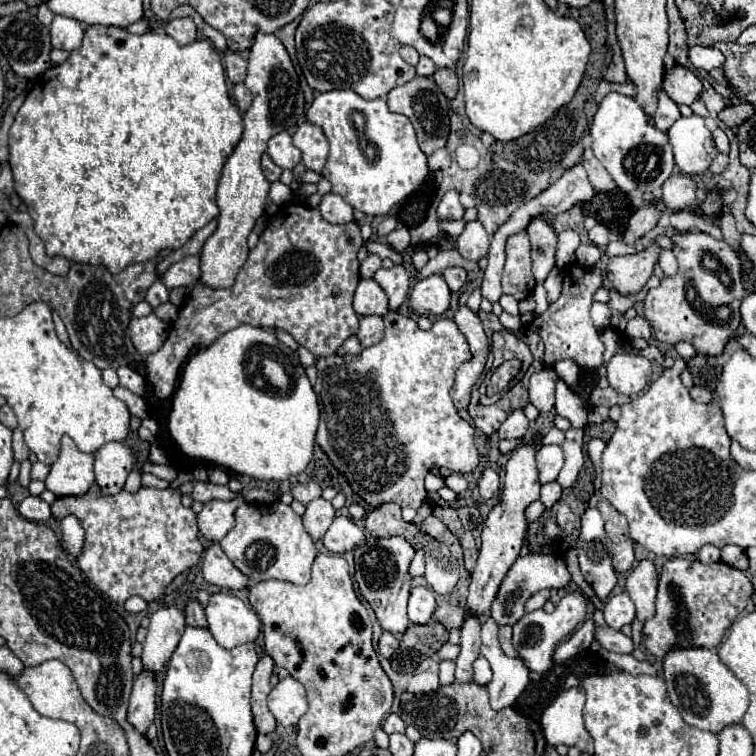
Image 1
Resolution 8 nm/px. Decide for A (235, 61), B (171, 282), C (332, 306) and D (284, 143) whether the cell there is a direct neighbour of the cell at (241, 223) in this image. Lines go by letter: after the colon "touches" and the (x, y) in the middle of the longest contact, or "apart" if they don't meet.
A: touches (246, 69)
B: touches (200, 267)
C: touches (234, 279)
D: touches (271, 138)

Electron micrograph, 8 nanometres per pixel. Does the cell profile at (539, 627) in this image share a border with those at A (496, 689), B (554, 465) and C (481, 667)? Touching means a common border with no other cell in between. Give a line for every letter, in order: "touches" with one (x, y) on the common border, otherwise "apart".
A: touches (526, 666)
B: apart
C: apart

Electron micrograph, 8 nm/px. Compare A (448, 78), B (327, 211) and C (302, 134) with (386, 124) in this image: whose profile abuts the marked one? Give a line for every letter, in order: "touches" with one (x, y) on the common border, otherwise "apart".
A: apart
B: touches (343, 199)
C: touches (325, 137)

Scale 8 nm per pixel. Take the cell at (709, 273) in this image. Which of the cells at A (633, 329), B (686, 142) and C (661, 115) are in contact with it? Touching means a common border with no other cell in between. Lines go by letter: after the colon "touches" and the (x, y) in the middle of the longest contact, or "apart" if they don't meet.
A: touches (648, 322)
B: apart
C: apart

